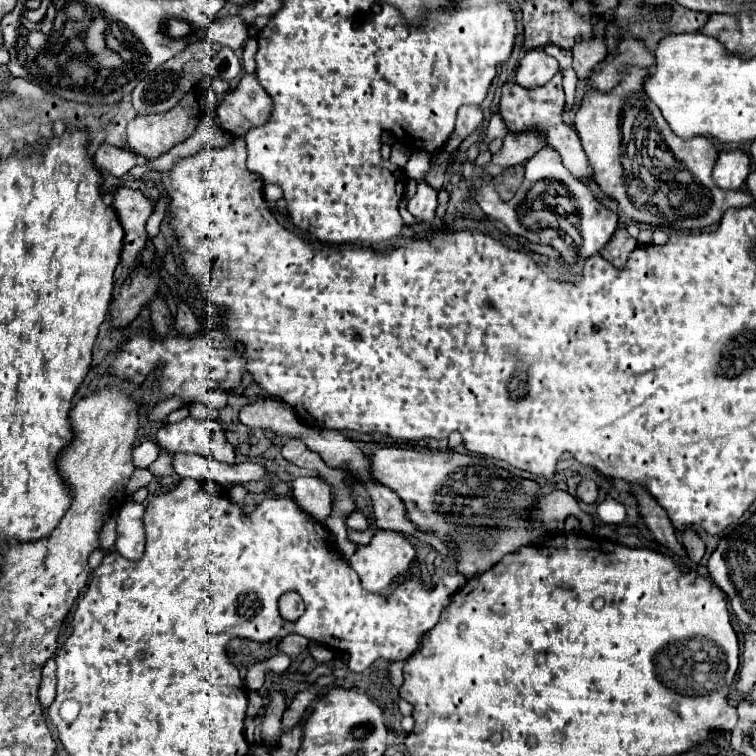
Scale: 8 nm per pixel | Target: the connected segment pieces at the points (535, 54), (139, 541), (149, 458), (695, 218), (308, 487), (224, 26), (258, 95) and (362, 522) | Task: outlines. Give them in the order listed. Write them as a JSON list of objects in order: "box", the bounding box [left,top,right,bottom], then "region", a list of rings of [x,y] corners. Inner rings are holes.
[{"box":[516,50,558,88],"region":[[[530,50],[522,60],[516,70],[516,82],[522,88],[538,88],[544,86],[556,72],[558,72],[558,62],[544,54],[544,50]]]},{"box":[116,502,144,560],"region":[[[126,502],[118,514],[116,550],[128,560],[140,560],[144,554],[144,506]]]},{"box":[134,440,158,468],"region":[[[146,440],[134,448],[134,464],[138,468],[148,468],[156,458],[158,458],[158,446],[150,440]]]},{"box":[574,68,754,230],"region":[[[634,68],[608,94],[602,94],[598,90],[588,90],[582,98],[578,112],[576,112],[574,126],[582,140],[582,148],[588,156],[588,162],[594,170],[594,182],[598,182],[600,190],[608,198],[616,200],[620,210],[626,216],[630,216],[642,224],[668,226],[674,230],[704,230],[712,224],[718,224],[722,220],[722,214],[728,208],[750,206],[754,200],[752,200],[752,196],[748,196],[748,192],[744,192],[744,190],[730,192],[730,190],[722,190],[714,184],[710,174],[712,174],[712,166],[718,158],[716,146],[710,140],[702,140],[700,136],[694,140],[678,138],[670,130],[666,120],[660,116],[658,106],[652,104],[652,100],[646,96],[646,92],[642,88],[644,76],[646,76],[646,72]]]},{"box":[292,478,332,520],"region":[[[296,478],[292,488],[296,492],[296,502],[316,520],[324,520],[332,512],[332,492],[322,478]]]},{"box":[208,14,248,50],"region":[[[236,14],[236,16],[228,16],[228,18],[216,18],[210,28],[208,28],[208,38],[212,42],[218,42],[222,46],[228,46],[232,50],[238,50],[244,40],[246,40],[248,32],[246,32],[246,22]]]},{"box":[220,74,270,136],"region":[[[244,74],[236,88],[232,88],[220,102],[220,128],[232,136],[244,136],[250,128],[262,126],[270,118],[270,94],[258,84],[256,74]]]},{"box":[346,510,368,532],"region":[[[354,510],[354,512],[348,516],[348,520],[346,520],[346,526],[348,526],[350,530],[364,532],[364,530],[368,530],[368,520],[366,520],[366,516],[364,516],[362,512]]]}]

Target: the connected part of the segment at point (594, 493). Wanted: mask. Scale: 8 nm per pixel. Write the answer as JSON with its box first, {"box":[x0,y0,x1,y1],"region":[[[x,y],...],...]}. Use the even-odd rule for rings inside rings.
{"box":[576,478,598,504],"region":[[[584,478],[584,480],[580,482],[580,486],[578,486],[576,496],[578,496],[582,502],[586,502],[586,504],[594,504],[594,502],[598,500],[598,486],[596,486],[596,482]]]}

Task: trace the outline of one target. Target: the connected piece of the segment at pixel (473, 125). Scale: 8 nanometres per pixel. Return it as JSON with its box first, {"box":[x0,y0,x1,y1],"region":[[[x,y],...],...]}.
{"box":[454,106,482,138],"region":[[[462,106],[458,110],[454,134],[460,138],[468,138],[480,126],[480,122],[482,122],[482,108],[480,106]]]}

